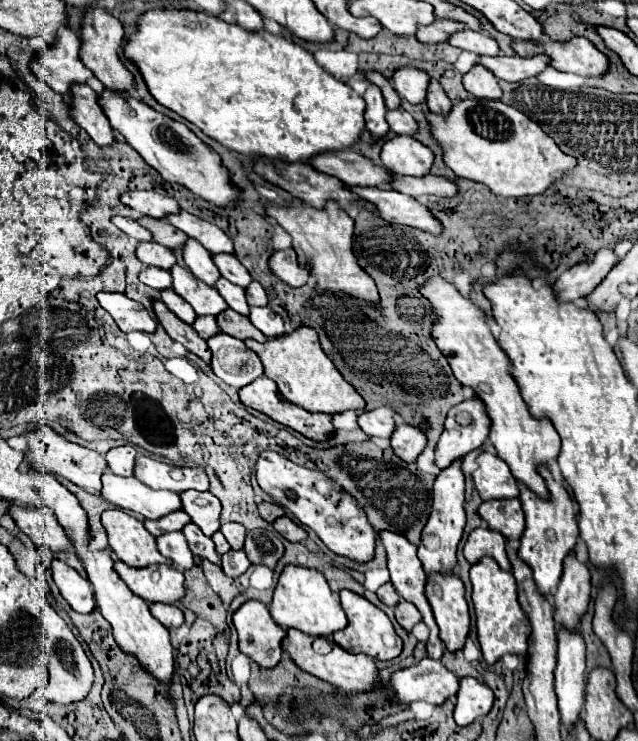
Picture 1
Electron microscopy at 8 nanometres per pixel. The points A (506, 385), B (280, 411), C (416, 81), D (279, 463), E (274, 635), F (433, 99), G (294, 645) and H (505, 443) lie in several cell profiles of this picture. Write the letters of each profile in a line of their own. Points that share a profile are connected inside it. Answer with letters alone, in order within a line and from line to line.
A H
B
C
D
E
F
G

